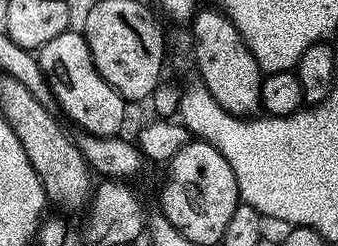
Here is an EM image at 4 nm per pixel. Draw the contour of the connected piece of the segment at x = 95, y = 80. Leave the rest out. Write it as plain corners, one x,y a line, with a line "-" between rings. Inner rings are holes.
71,28
56,36
56,40
48,40
36,51
40,68
46,73
46,81
50,83
50,91
58,101
58,110
66,113
79,127
79,131
95,134
101,138
113,138
126,122
128,103
125,98
100,76
96,64
92,60
92,52
86,43
85,34

